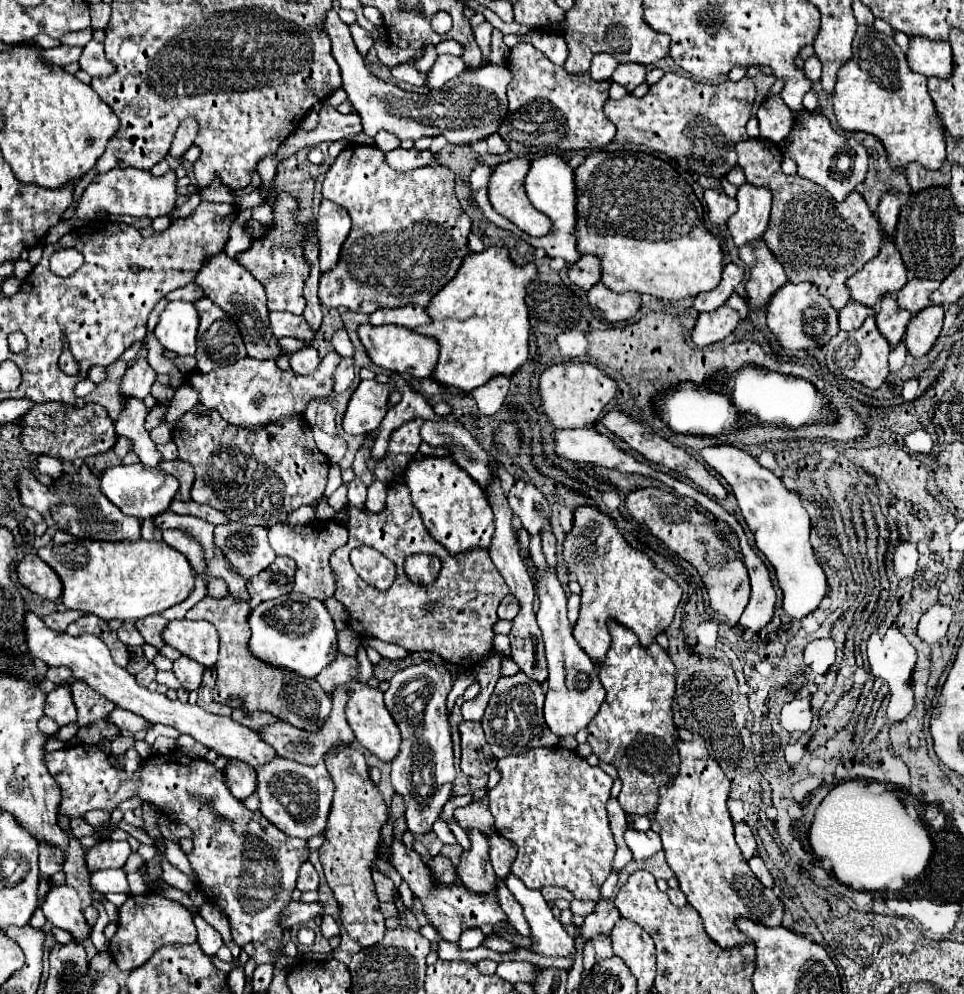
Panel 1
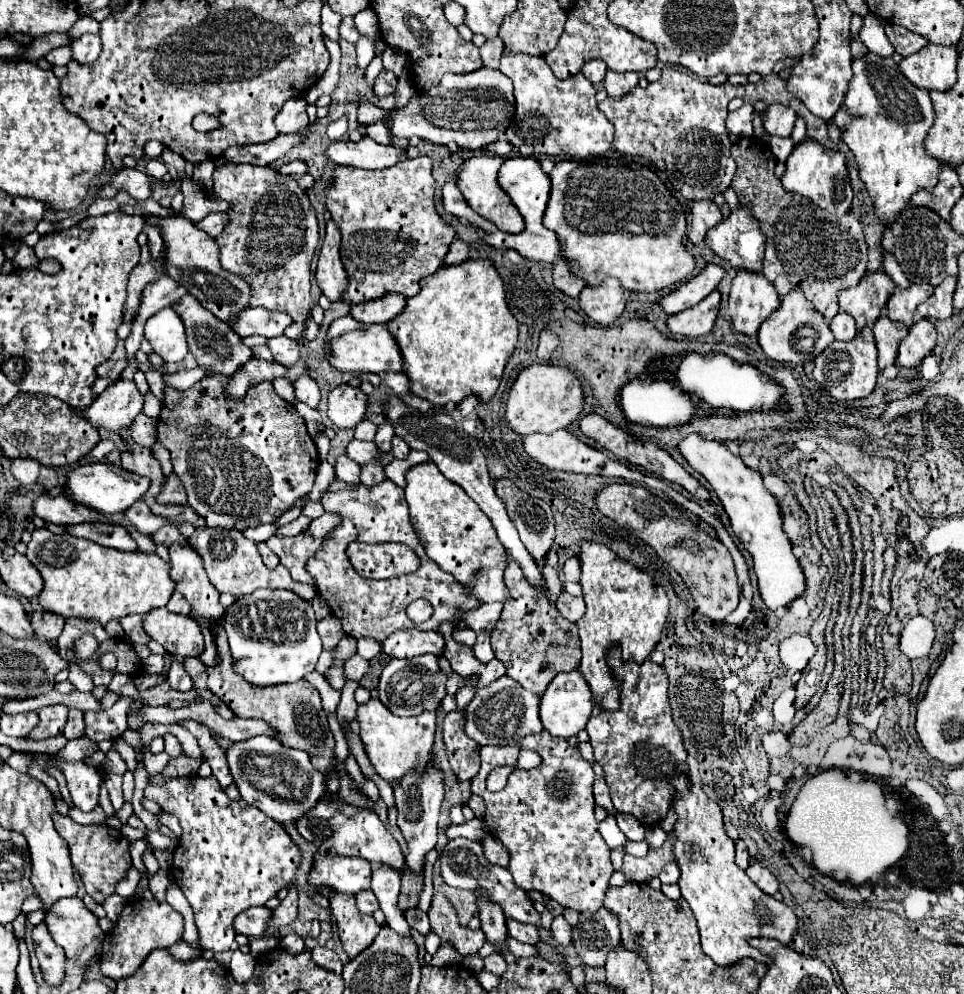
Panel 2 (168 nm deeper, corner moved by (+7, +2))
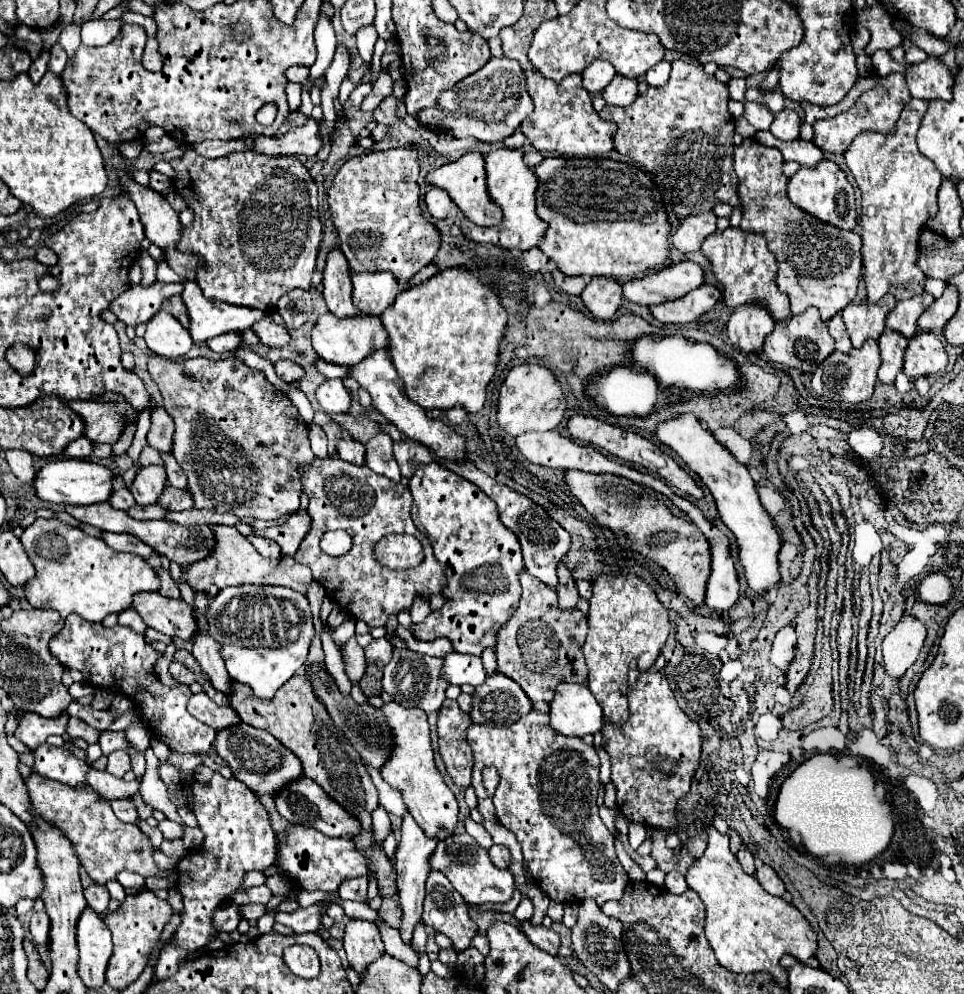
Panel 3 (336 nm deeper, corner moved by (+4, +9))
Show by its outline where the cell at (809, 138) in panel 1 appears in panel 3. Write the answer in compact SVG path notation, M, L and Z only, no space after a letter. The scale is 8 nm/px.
M828 159L820 161L816 167L800 167L800 171L788 181L788 197L790 201L800 207L802 211L810 213L812 217L830 223L840 229L854 229L857 213L854 189L846 179L846 173Z

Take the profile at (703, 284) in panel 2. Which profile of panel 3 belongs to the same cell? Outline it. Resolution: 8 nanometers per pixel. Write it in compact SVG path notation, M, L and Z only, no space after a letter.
M680 261L658 273L632 279L622 285L624 299L640 305L656 305L678 299L704 283L702 269L692 261Z

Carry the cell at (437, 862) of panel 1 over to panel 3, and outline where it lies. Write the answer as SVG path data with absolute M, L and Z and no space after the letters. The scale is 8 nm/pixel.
M398 895L392 899L384 899L378 911L378 919L388 927L398 927Z

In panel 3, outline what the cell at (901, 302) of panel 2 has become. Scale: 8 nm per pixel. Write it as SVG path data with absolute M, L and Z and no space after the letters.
M922 293L918 297L912 297L910 301L900 301L896 303L896 309L890 311L890 317L886 317L886 329L892 329L900 335L904 335L906 339L912 339L918 333L918 317L922 315L922 311L926 311L932 303L932 295L930 293Z

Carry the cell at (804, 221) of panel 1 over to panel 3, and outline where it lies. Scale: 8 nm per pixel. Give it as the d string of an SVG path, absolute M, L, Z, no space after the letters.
M744 139L734 147L734 169L740 179L740 197L746 205L740 229L744 233L760 233L766 237L768 249L778 259L778 287L790 297L792 315L808 307L818 307L822 321L830 321L856 297L862 259L860 235L854 231L834 229L814 221L802 209L794 209L786 197L788 177L782 173L784 157L776 147L760 145L756 139Z

